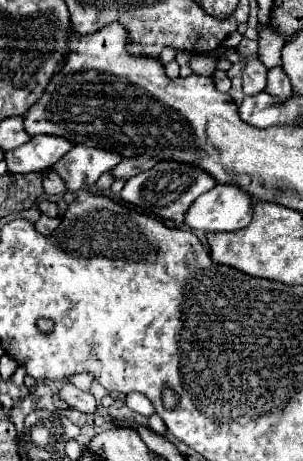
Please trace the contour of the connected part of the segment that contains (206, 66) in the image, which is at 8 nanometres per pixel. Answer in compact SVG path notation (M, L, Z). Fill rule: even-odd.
M193 55L191 61L189 61L193 73L199 75L213 75L213 59L207 59L205 55Z

